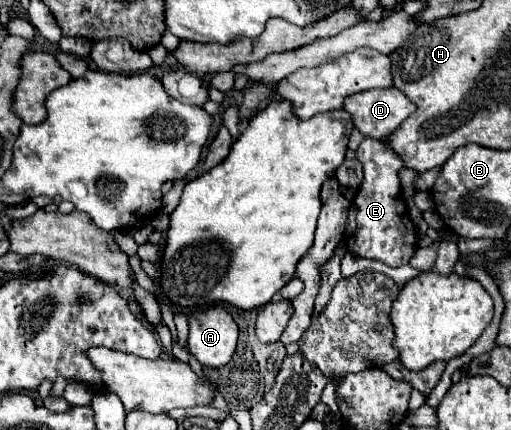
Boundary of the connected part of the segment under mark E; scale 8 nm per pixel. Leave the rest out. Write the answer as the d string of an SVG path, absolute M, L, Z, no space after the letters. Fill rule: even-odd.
M364 138L356 150L356 158L364 166L364 182L358 188L358 194L350 206L348 226L346 226L346 248L348 252L360 258L372 258L384 262L388 266L402 266L408 264L414 250L414 222L408 216L406 202L402 198L402 188L398 180L398 170L404 168L402 158L386 148L384 142L374 138Z

